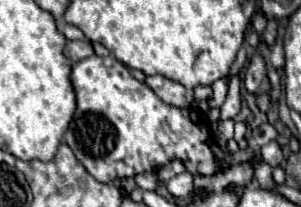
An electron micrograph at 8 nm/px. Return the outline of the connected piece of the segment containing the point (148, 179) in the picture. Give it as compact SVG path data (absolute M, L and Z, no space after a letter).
M155 171L145 172L143 175L135 175L135 185L139 189L149 189L153 191L157 185L159 185L159 179L157 179L157 173Z

